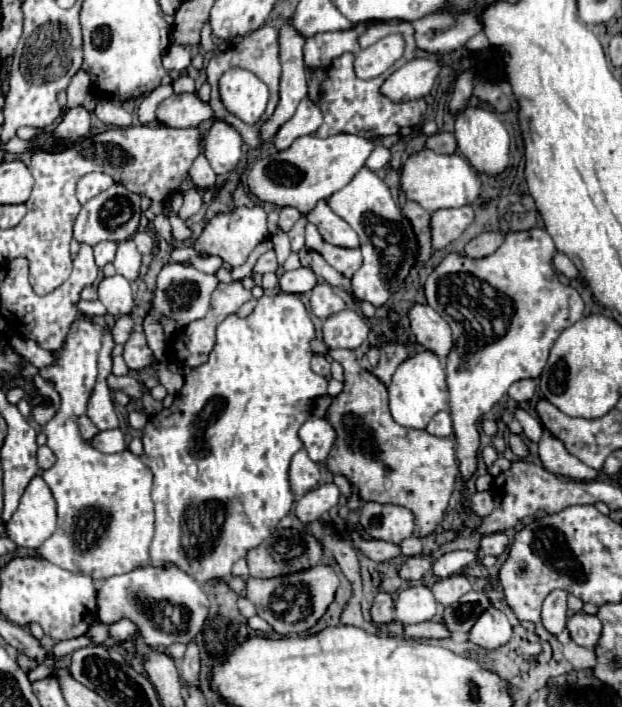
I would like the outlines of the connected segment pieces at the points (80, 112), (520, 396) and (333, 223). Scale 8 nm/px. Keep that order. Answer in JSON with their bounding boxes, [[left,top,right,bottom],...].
[[56,106,92,142],[508,378,536,402],[308,200,358,248]]

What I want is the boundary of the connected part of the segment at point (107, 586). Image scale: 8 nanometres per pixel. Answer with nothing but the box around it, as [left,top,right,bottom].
[98,566,208,648]

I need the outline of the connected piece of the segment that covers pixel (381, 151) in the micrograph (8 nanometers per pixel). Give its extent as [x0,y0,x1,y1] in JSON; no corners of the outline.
[366,146,390,172]

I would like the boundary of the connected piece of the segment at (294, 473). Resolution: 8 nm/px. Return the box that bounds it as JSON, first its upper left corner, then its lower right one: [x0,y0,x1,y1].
[290,450,320,496]

